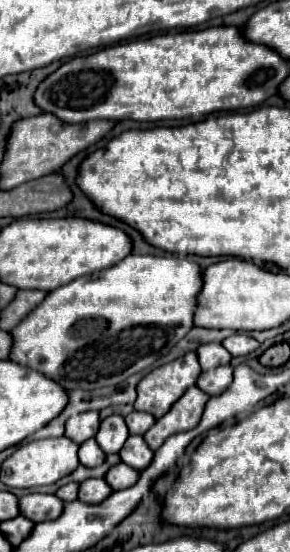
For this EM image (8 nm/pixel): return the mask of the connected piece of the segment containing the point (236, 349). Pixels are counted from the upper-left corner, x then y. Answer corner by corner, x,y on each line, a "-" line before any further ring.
233,334
223,340
223,346
233,354
233,356
247,356
253,350
259,348
259,342
247,334

